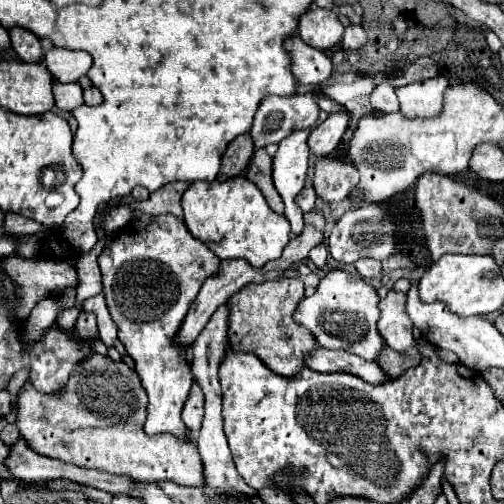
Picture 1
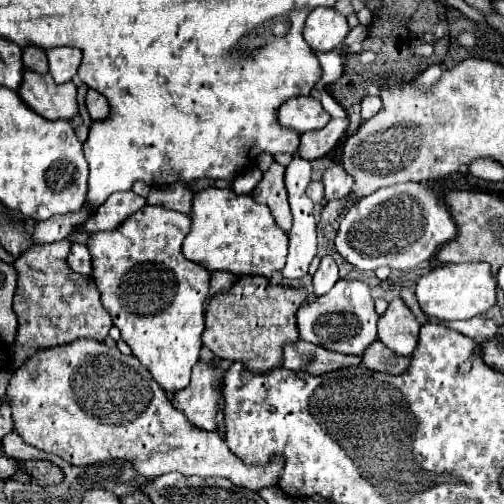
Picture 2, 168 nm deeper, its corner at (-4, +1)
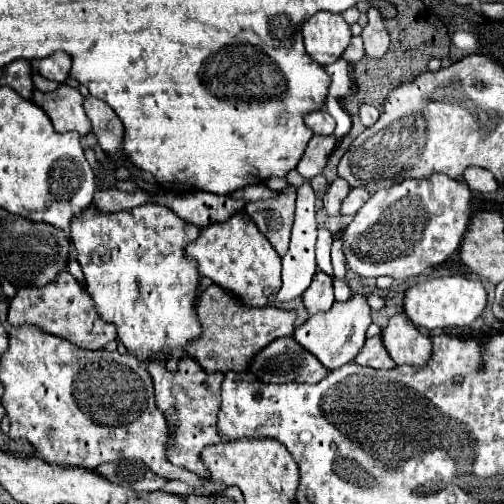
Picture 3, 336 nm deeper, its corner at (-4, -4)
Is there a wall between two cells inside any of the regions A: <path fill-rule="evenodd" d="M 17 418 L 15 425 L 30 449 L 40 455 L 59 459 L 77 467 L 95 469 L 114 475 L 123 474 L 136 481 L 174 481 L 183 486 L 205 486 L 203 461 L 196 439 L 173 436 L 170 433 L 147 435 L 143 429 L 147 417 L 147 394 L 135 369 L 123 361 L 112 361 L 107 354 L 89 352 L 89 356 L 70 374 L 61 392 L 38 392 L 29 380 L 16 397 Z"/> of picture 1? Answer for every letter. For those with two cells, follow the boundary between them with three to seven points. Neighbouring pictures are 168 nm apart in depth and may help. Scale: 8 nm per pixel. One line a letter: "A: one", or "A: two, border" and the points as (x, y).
A: one

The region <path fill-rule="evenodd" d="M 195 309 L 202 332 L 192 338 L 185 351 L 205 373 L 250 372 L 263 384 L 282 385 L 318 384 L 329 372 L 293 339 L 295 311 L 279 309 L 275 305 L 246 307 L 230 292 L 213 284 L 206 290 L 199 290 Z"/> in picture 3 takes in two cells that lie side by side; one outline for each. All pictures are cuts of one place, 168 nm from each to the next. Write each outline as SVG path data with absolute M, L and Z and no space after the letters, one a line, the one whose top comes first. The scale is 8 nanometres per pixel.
M213 284L206 290L199 290L195 309L202 332L200 336L192 338L185 351L205 373L247 372L252 357L267 344L281 337L293 336L297 319L295 311L279 309L275 305L246 307L230 292Z
M288 336L272 341L262 351L256 353L249 363L247 372L253 373L263 384L282 385L318 384L329 371L319 364L314 355L306 352L306 349L293 339L293 336Z

